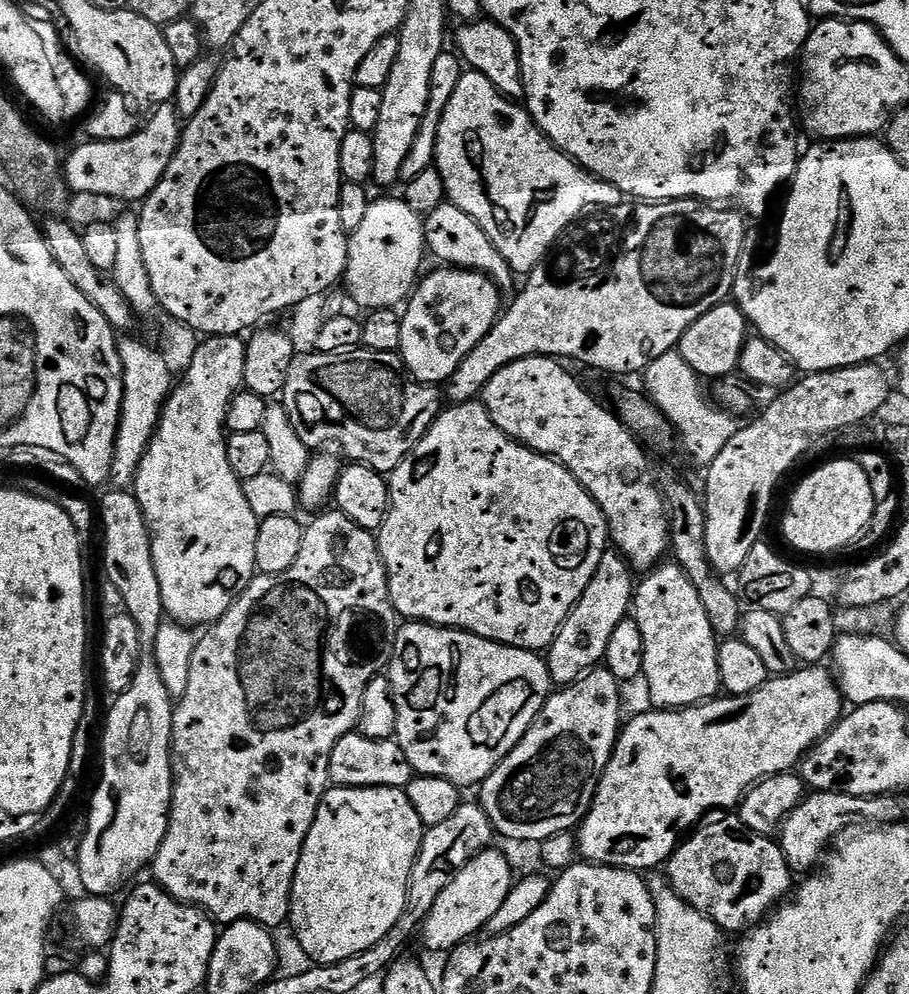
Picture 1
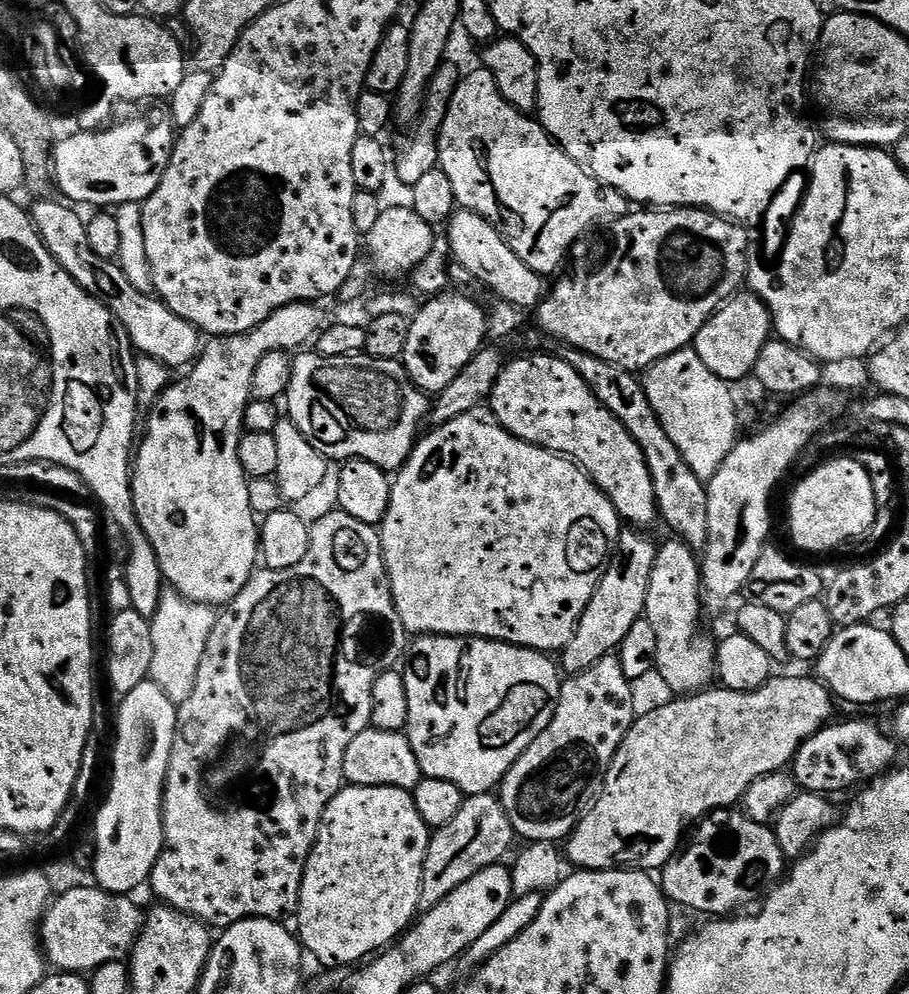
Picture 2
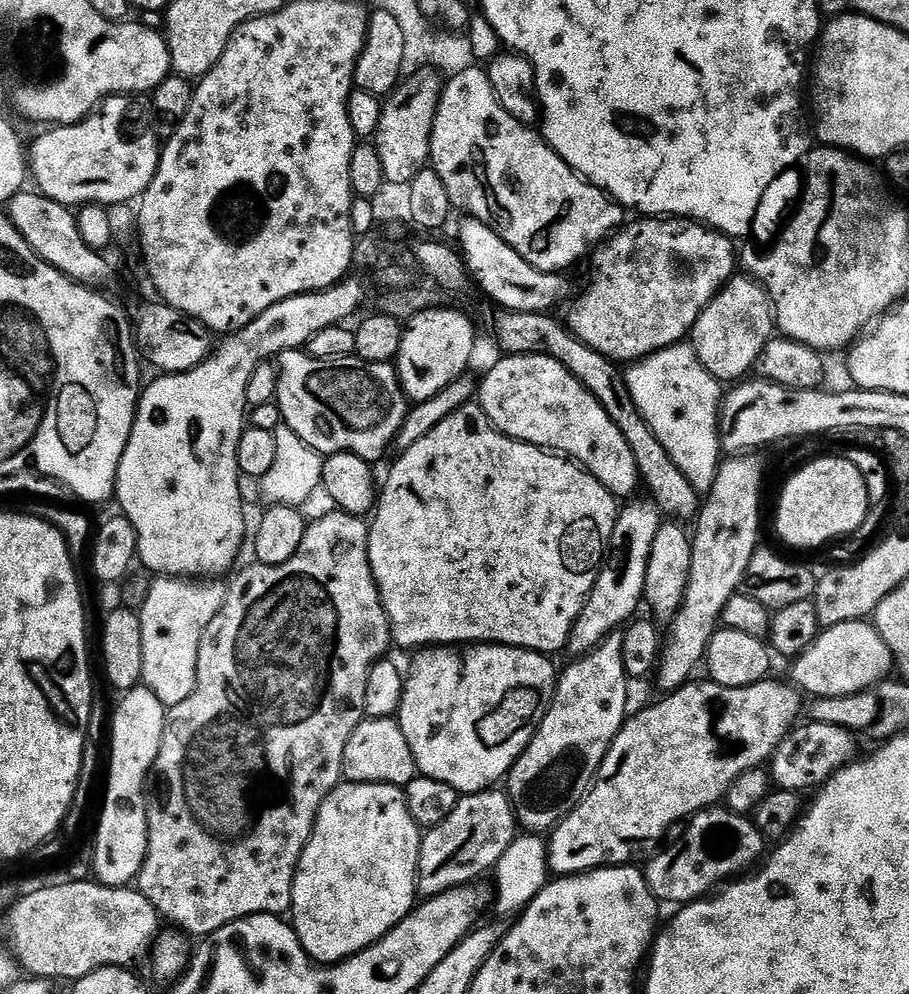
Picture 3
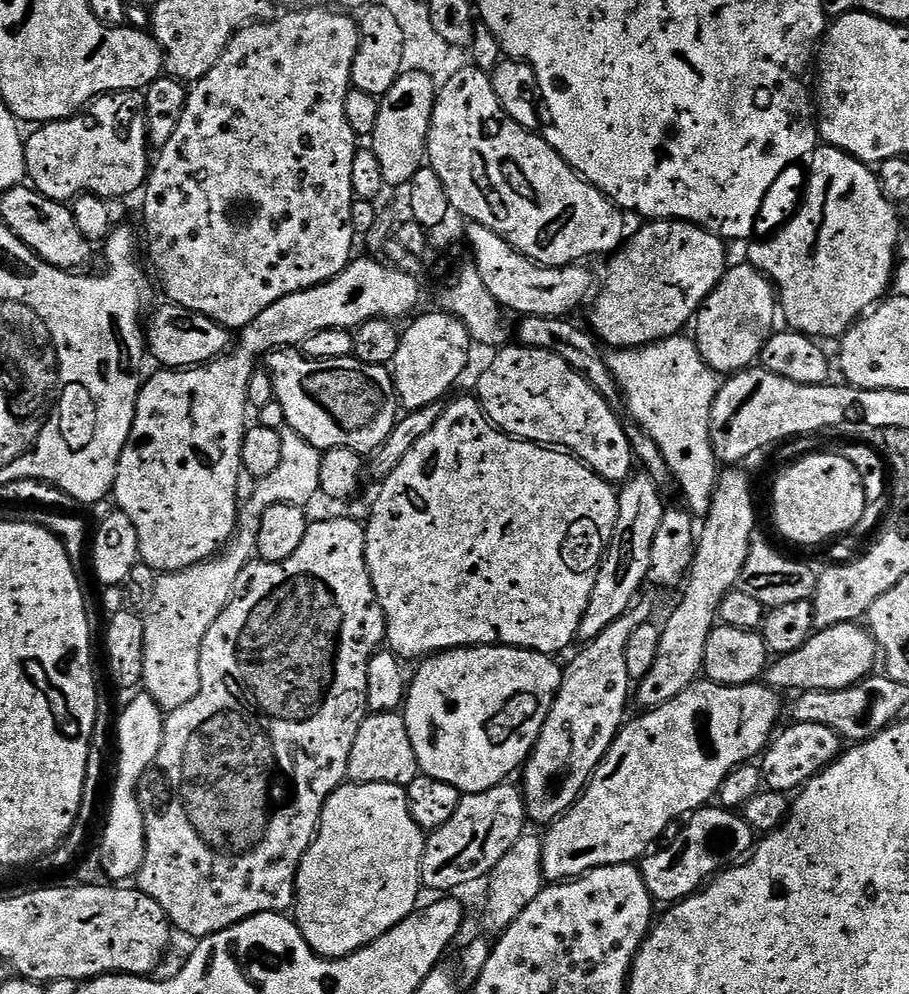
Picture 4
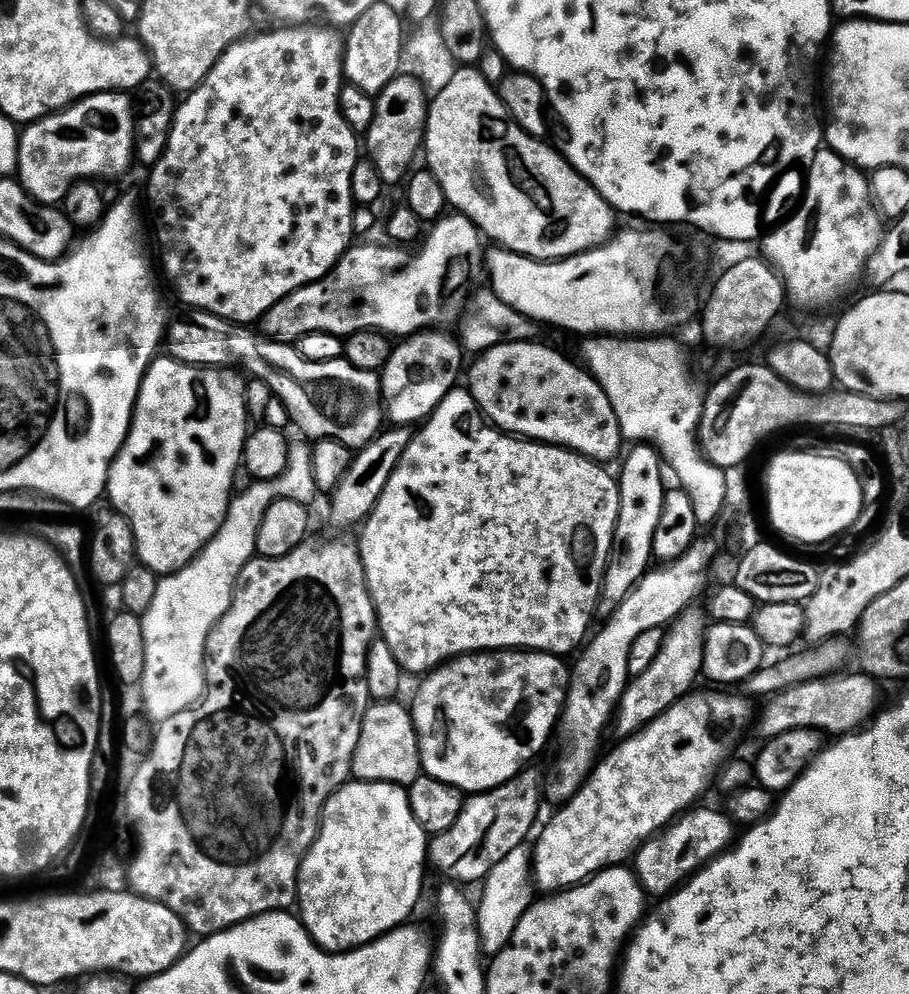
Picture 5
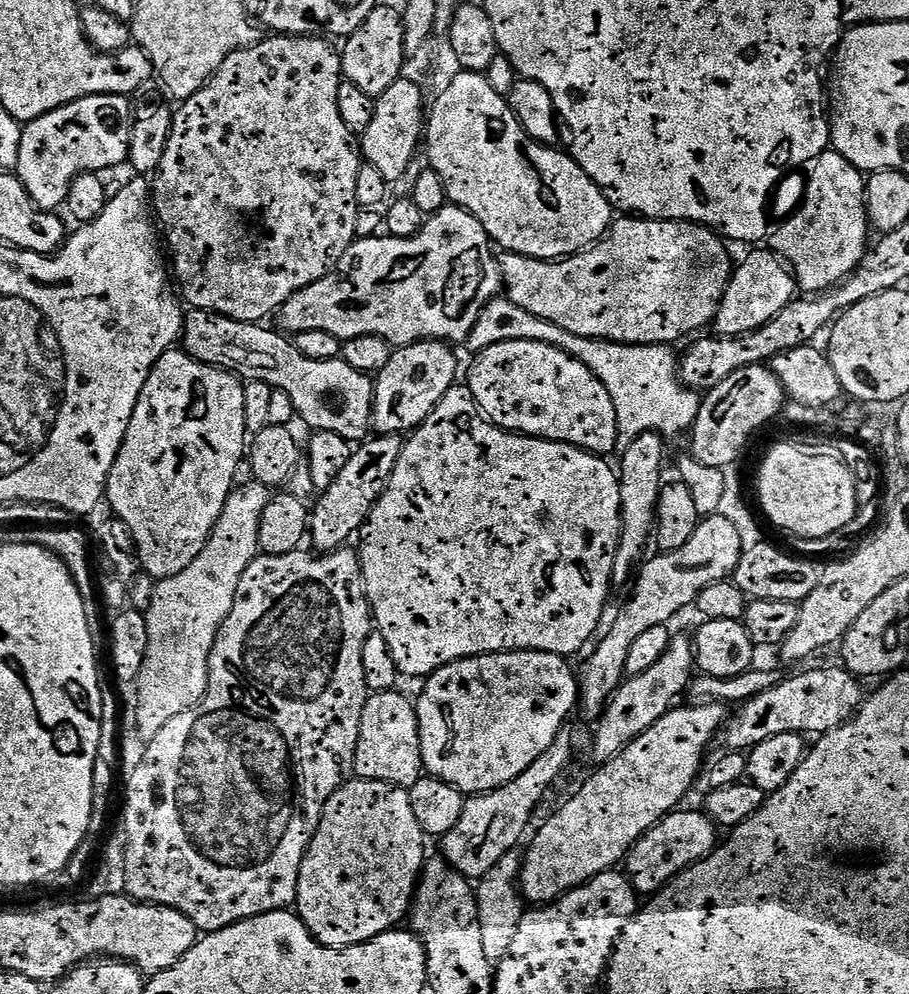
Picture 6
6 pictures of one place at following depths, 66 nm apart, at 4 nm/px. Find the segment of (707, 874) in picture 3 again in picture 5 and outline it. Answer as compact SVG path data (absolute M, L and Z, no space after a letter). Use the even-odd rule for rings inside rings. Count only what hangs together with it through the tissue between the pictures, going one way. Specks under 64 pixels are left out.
M699 808L681 815L667 830L661 831L655 838L640 845L640 851L634 857L634 871L640 887L649 897L667 897L681 887L689 877L733 847L733 821L725 813L724 817L720 812Z

